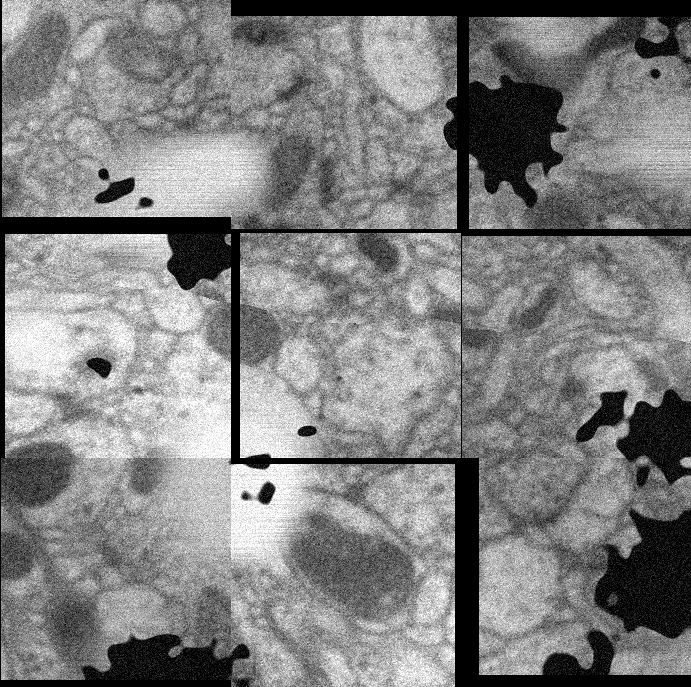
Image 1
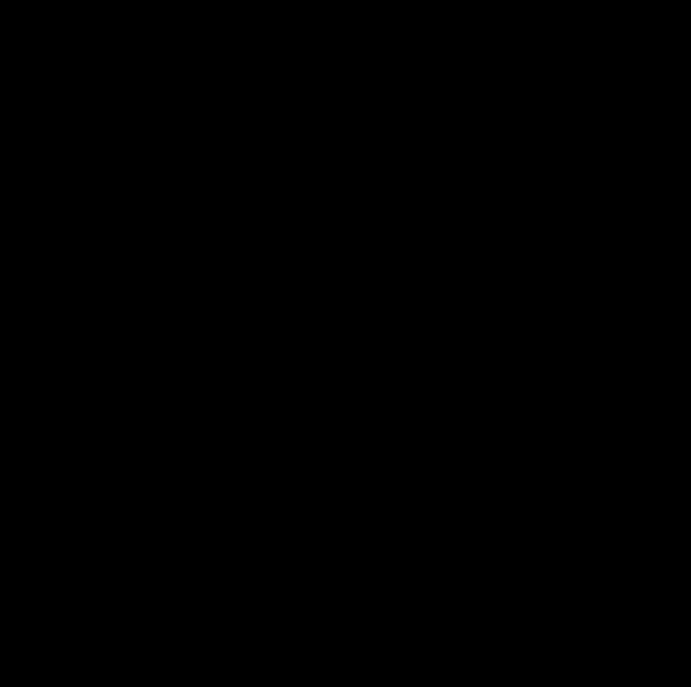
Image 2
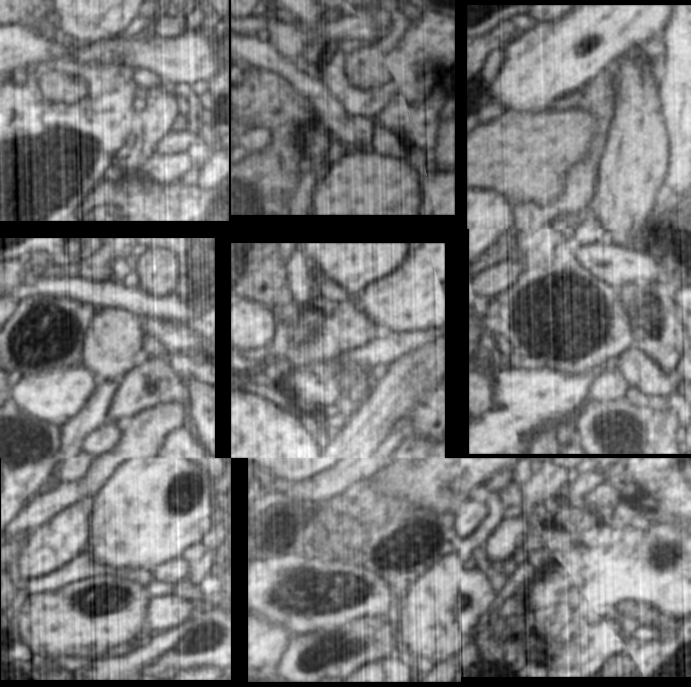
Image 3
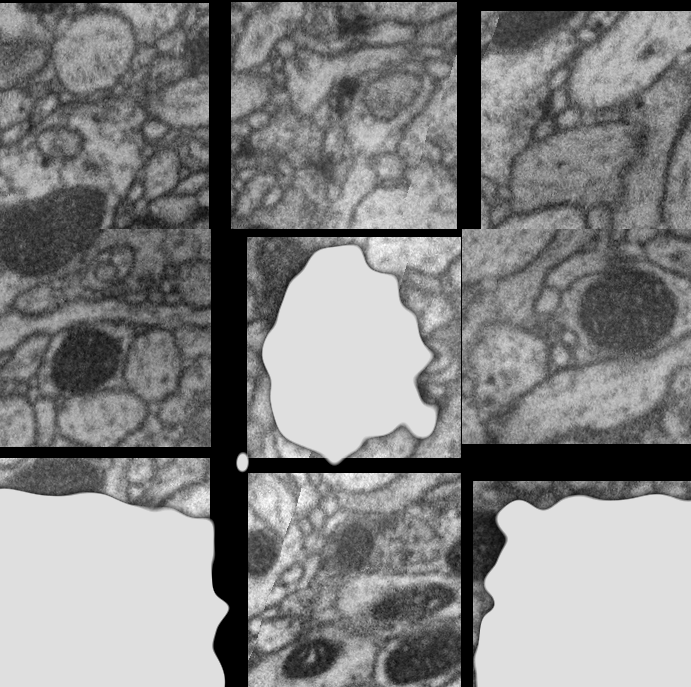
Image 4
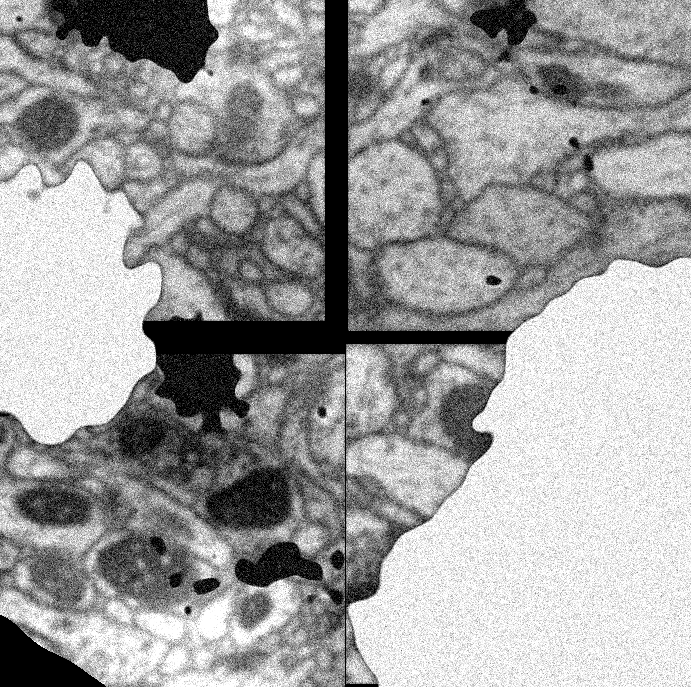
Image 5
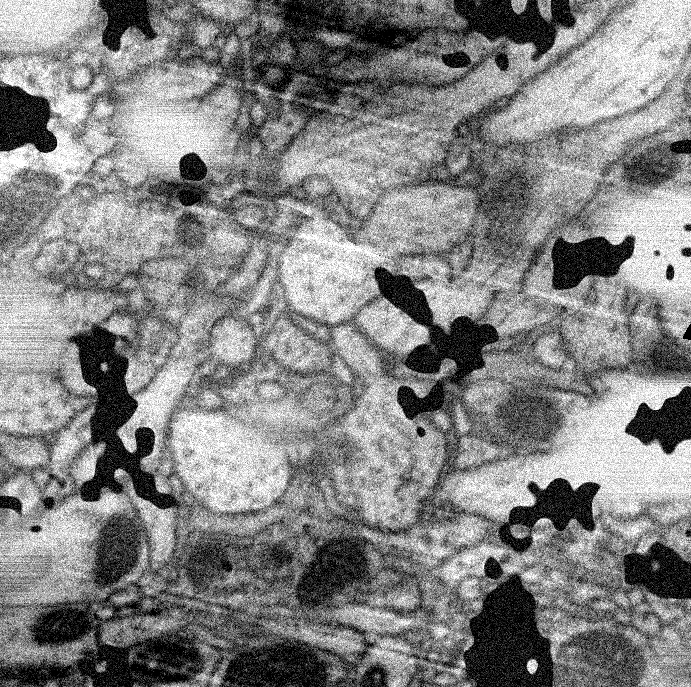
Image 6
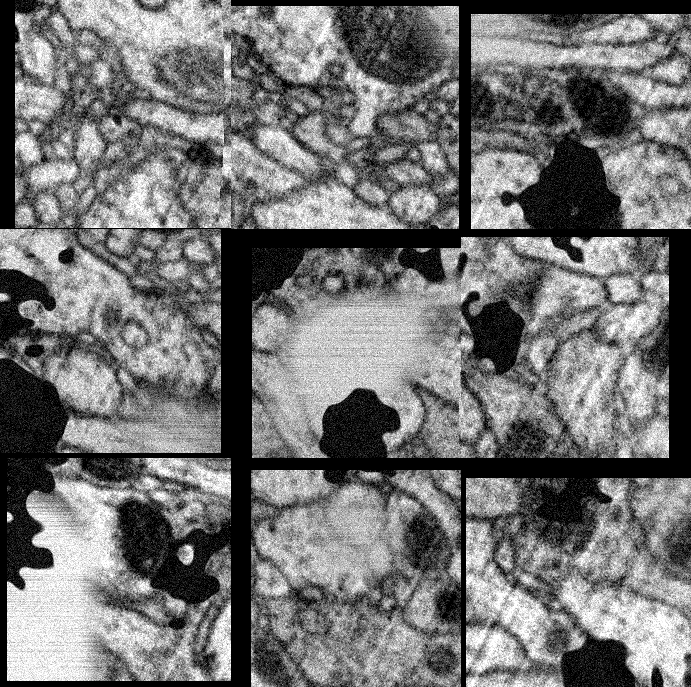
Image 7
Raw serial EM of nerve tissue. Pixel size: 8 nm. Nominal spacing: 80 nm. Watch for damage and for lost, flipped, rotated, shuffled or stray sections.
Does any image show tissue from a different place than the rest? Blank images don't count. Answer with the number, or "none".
1

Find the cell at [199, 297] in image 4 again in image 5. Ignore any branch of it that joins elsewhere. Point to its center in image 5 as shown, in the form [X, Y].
[192, 130]

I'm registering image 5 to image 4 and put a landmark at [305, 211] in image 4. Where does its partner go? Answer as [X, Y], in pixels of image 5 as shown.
[304, 106]

